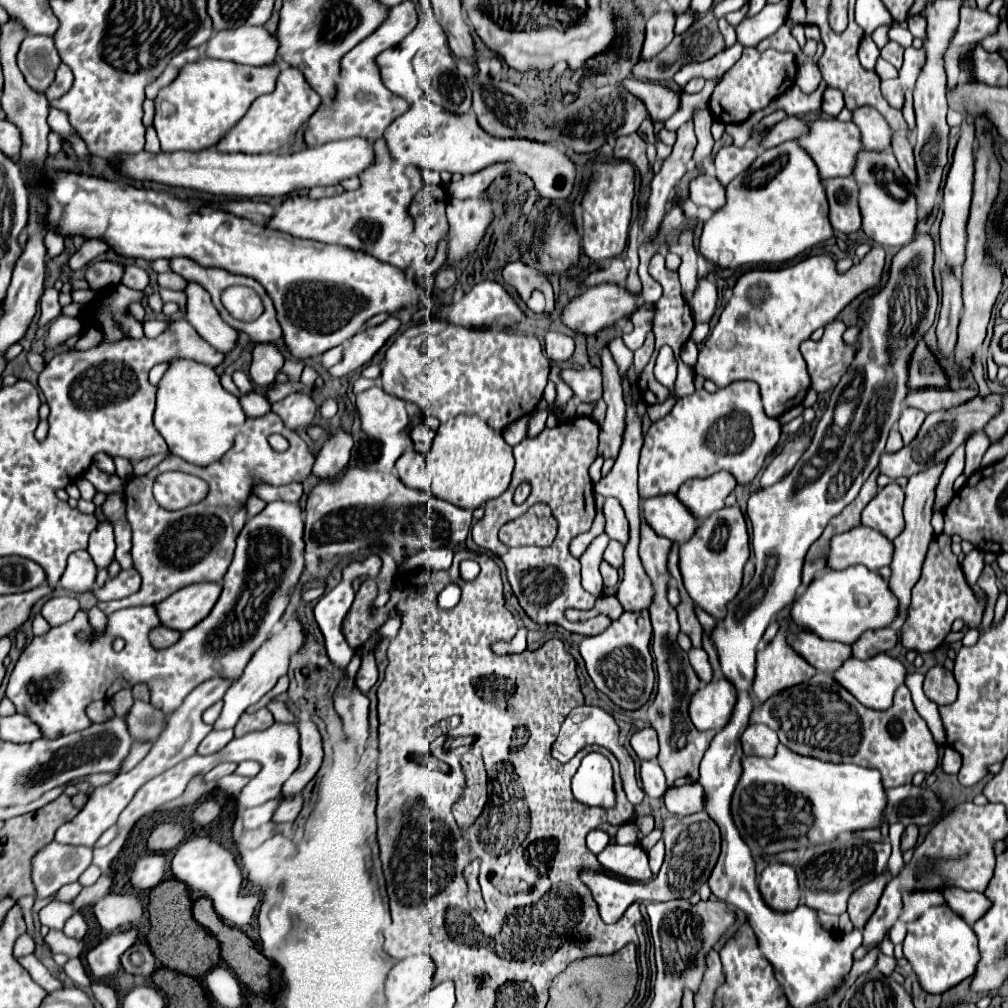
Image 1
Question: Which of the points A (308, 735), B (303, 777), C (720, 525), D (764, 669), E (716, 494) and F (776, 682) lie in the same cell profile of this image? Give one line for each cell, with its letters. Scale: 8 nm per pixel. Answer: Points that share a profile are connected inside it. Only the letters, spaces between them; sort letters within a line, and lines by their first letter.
A B
C
D F
E

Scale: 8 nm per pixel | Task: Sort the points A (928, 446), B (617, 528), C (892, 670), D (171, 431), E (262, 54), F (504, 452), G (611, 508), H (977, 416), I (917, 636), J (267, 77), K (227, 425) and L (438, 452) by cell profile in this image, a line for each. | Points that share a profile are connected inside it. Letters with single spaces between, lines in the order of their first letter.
A H
B G
C
D K
E
F L
I
J

